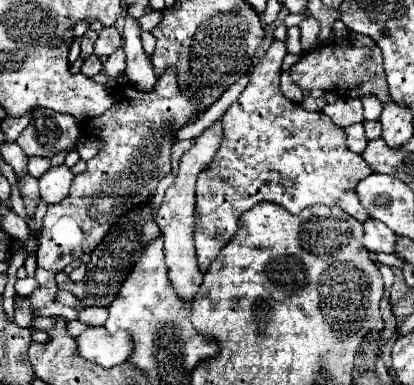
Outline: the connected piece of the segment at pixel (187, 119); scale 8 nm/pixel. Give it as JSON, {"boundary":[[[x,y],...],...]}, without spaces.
{"boundary":[[[170,68],[156,82],[152,92],[140,92],[136,86],[118,86],[114,90],[114,104],[98,118],[86,120],[84,132],[92,132],[104,142],[104,148],[88,160],[86,172],[74,176],[72,192],[64,202],[52,204],[44,216],[44,228],[38,248],[36,282],[38,288],[28,296],[32,304],[30,332],[36,332],[34,320],[38,310],[56,300],[56,272],[62,272],[74,258],[92,252],[110,226],[126,214],[132,206],[146,202],[156,192],[156,184],[170,172],[170,148],[174,144],[174,130],[194,122],[200,114],[194,98],[186,98],[176,84],[176,70]]]}

